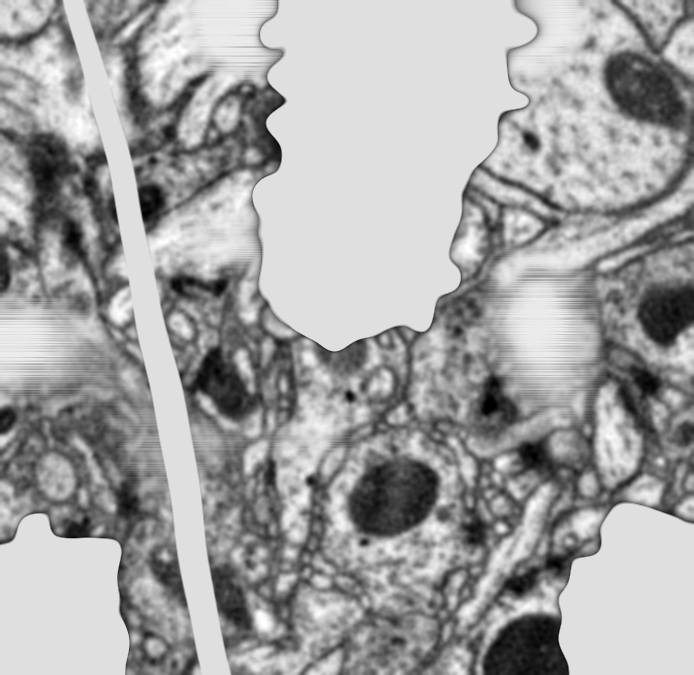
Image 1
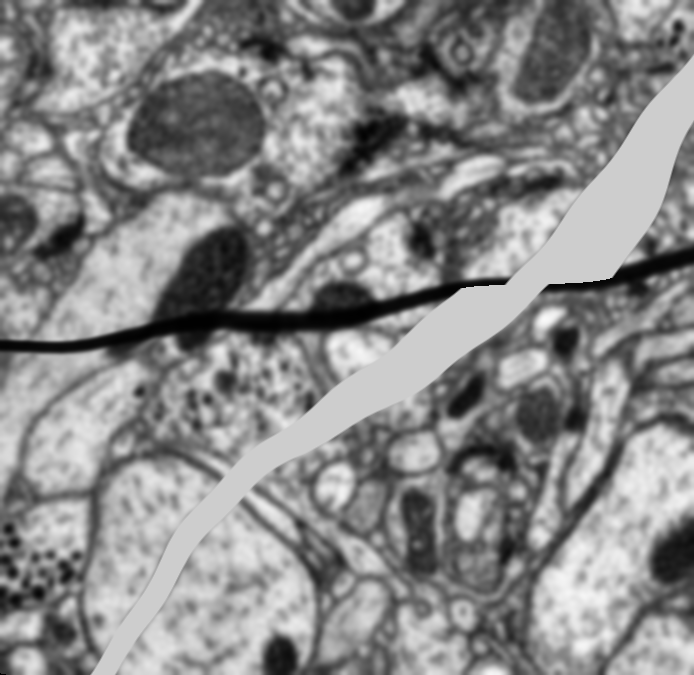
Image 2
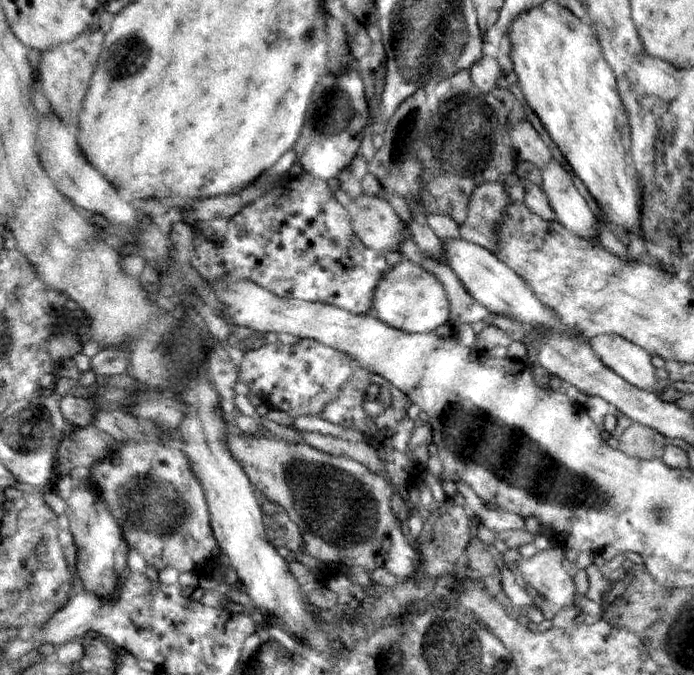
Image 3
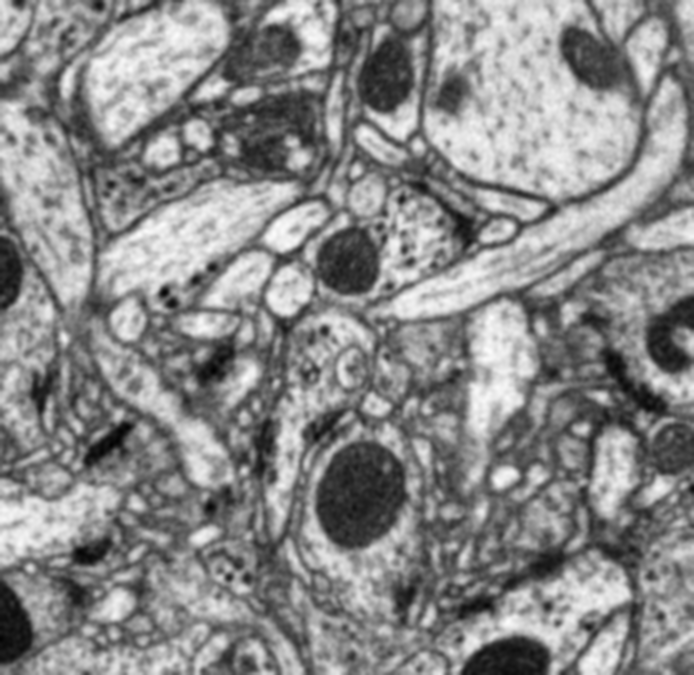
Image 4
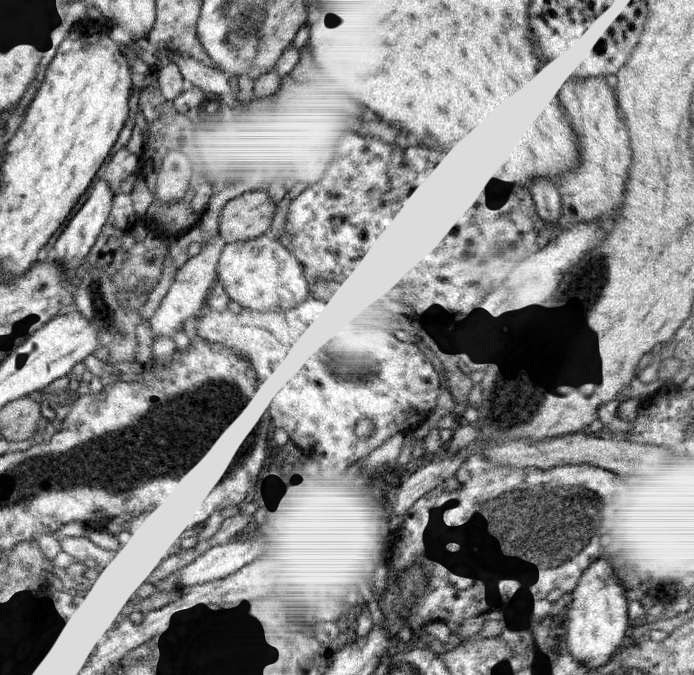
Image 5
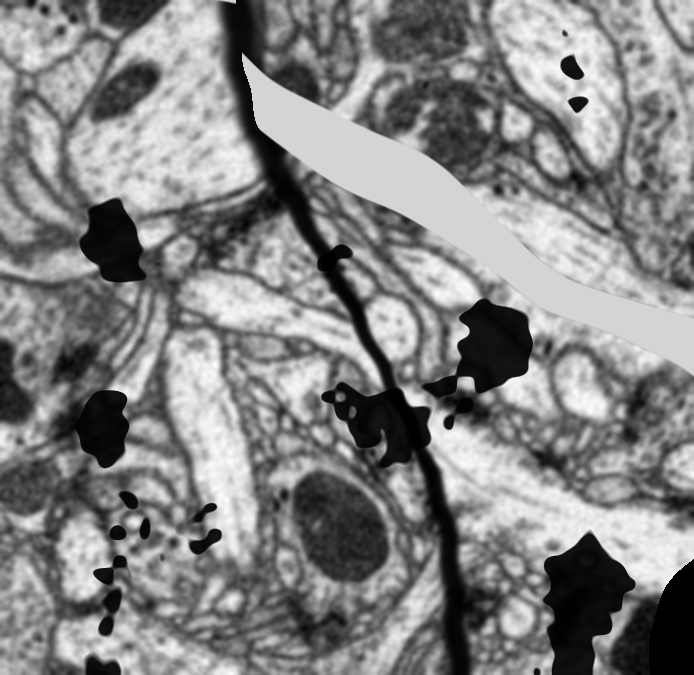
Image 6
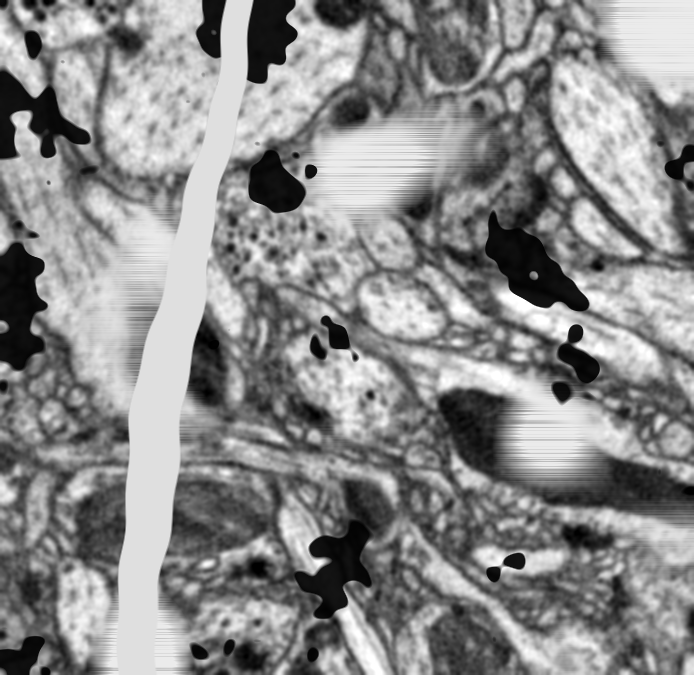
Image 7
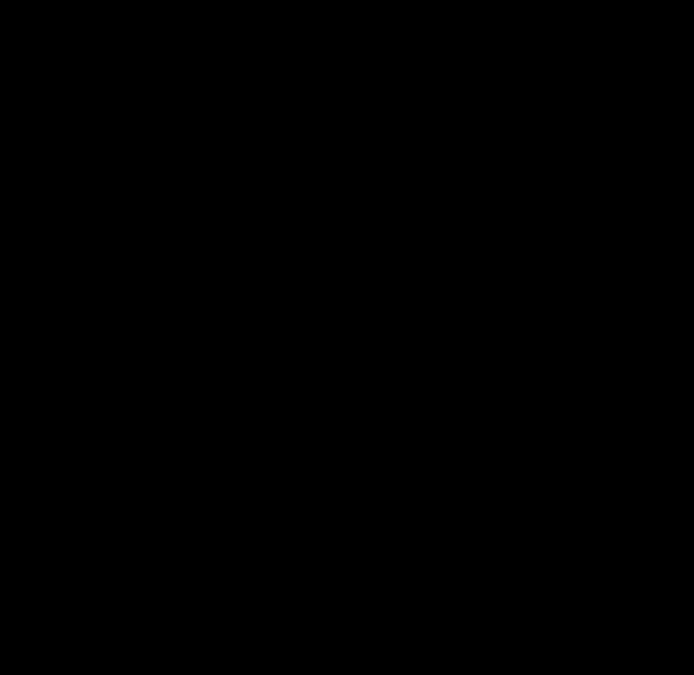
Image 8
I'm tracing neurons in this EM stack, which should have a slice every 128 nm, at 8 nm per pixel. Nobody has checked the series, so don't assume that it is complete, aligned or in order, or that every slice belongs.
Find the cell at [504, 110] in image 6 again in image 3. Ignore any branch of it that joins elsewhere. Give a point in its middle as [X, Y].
[527, 144]

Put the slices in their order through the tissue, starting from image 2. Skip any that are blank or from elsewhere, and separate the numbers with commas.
2, 5, 7, 3, 6, 4, 1

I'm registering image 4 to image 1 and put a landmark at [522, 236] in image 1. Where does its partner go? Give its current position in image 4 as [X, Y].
[499, 239]

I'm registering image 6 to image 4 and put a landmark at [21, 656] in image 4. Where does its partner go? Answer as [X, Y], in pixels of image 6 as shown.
[621, 669]

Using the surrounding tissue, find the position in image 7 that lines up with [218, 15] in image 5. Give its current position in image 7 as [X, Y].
[477, 19]

